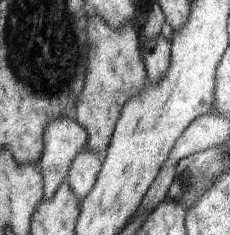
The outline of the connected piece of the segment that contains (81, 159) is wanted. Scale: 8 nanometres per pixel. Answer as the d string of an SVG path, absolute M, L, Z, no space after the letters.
M88 147L82 148L72 160L65 182L79 197L79 201L94 187L101 168L101 156Z

